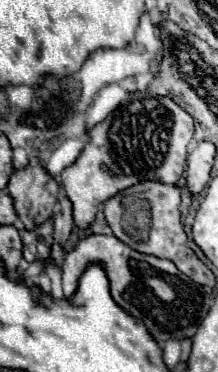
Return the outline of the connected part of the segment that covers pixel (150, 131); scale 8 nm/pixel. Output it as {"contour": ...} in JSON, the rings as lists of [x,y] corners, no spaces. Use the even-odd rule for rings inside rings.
{"contour":[[[148,91],[130,93],[116,111],[90,129],[90,141],[82,155],[60,175],[66,197],[72,203],[74,225],[78,229],[88,229],[98,215],[100,205],[136,183],[160,181],[174,185],[186,169],[192,133],[192,117],[172,99]]]}

